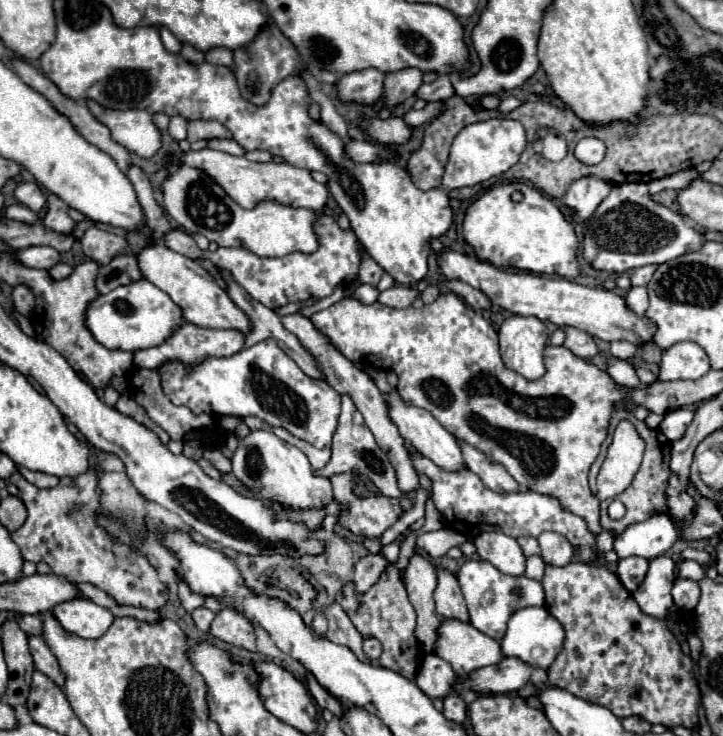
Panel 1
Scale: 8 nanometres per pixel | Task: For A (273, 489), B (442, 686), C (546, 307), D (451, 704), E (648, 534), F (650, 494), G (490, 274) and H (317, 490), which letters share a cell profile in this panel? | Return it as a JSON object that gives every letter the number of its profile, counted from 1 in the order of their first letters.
{"A":1,"B":2,"C":3,"D":4,"E":5,"F":6,"G":3,"H":1}

